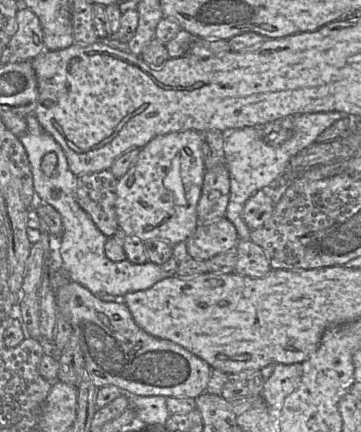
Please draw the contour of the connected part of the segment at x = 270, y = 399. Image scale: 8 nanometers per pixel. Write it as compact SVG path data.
M301 363L274 364L274 370L265 381L261 394L268 409L274 415L282 409L285 398L297 388L302 374L303 366Z

